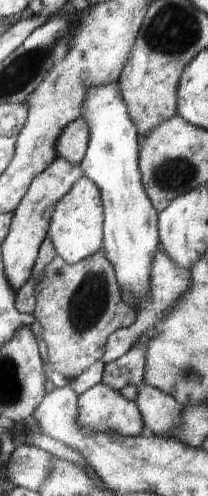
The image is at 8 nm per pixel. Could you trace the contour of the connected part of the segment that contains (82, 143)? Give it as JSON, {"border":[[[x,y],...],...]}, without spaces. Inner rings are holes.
{"border":[[[83,116],[66,126],[62,136],[58,138],[58,157],[66,158],[74,164],[81,163],[88,152],[90,126]]]}

